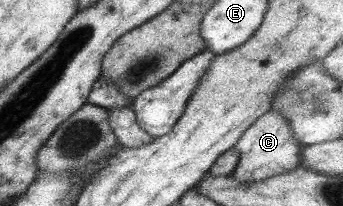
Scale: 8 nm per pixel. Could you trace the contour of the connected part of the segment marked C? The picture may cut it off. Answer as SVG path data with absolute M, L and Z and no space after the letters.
M268 110L257 118L239 137L234 147L239 162L230 176L237 182L265 180L270 176L291 172L298 167L299 161L301 161L299 146L292 136L290 125L274 110Z

